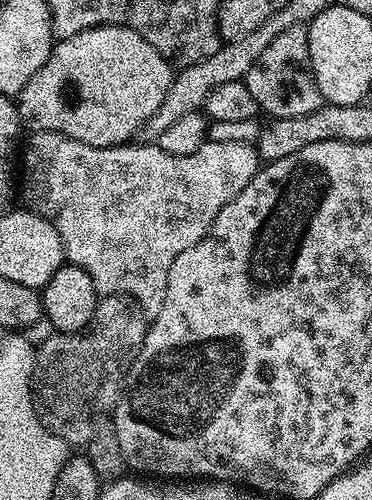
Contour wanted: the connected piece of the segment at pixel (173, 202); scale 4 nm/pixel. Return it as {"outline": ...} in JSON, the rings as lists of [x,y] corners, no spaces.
{"outline":[[[36,131],[29,136],[26,143],[26,152],[20,155],[20,199],[27,208],[44,217],[60,233],[62,242],[62,254],[65,262],[71,267],[84,269],[88,277],[92,277],[92,285],[98,290],[99,296],[103,295],[127,295],[134,300],[138,307],[148,317],[160,313],[160,305],[164,305],[164,289],[168,285],[168,269],[172,269],[172,261],[184,253],[184,249],[192,249],[196,241],[200,241],[210,232],[210,227],[216,221],[220,209],[248,185],[248,181],[260,169],[258,149],[254,143],[241,143],[240,141],[208,141],[196,149],[196,153],[188,153],[188,157],[176,157],[172,153],[164,153],[154,143],[131,141],[122,143],[119,147],[97,147],[96,145],[84,145],[84,141],[76,141],[67,135],[61,135],[55,131]]]}

